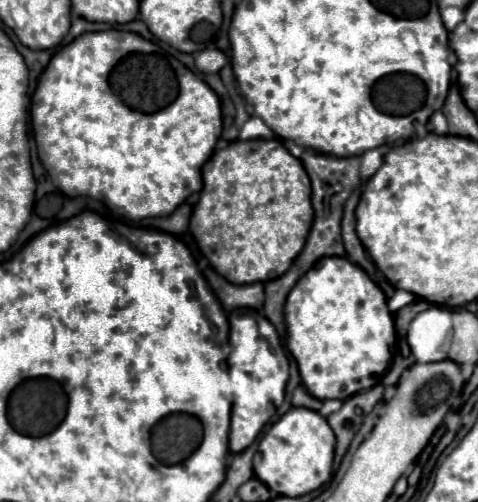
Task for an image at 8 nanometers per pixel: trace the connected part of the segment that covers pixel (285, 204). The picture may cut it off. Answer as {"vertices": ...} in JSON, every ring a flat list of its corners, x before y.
{"vertices":[[278,139,232,141,202,167,204,189,190,231,212,267,230,283,266,283,288,271,312,227,310,179]]}

